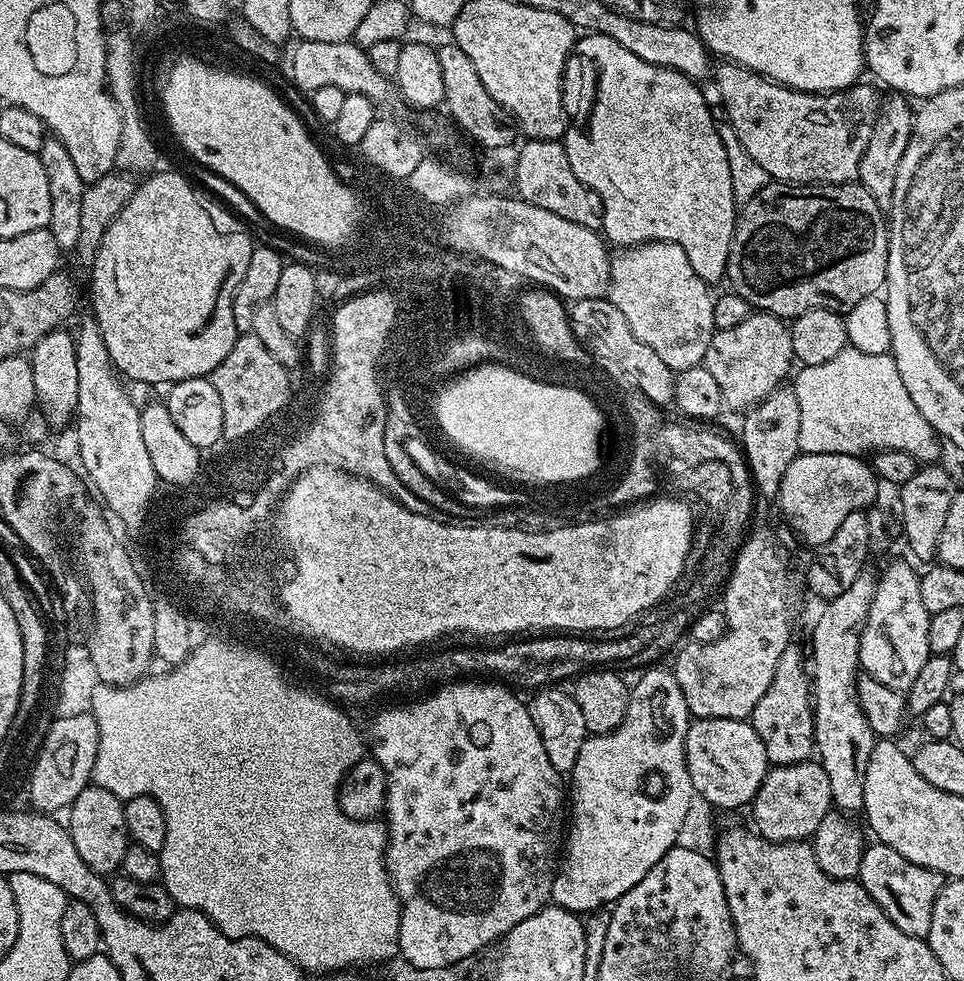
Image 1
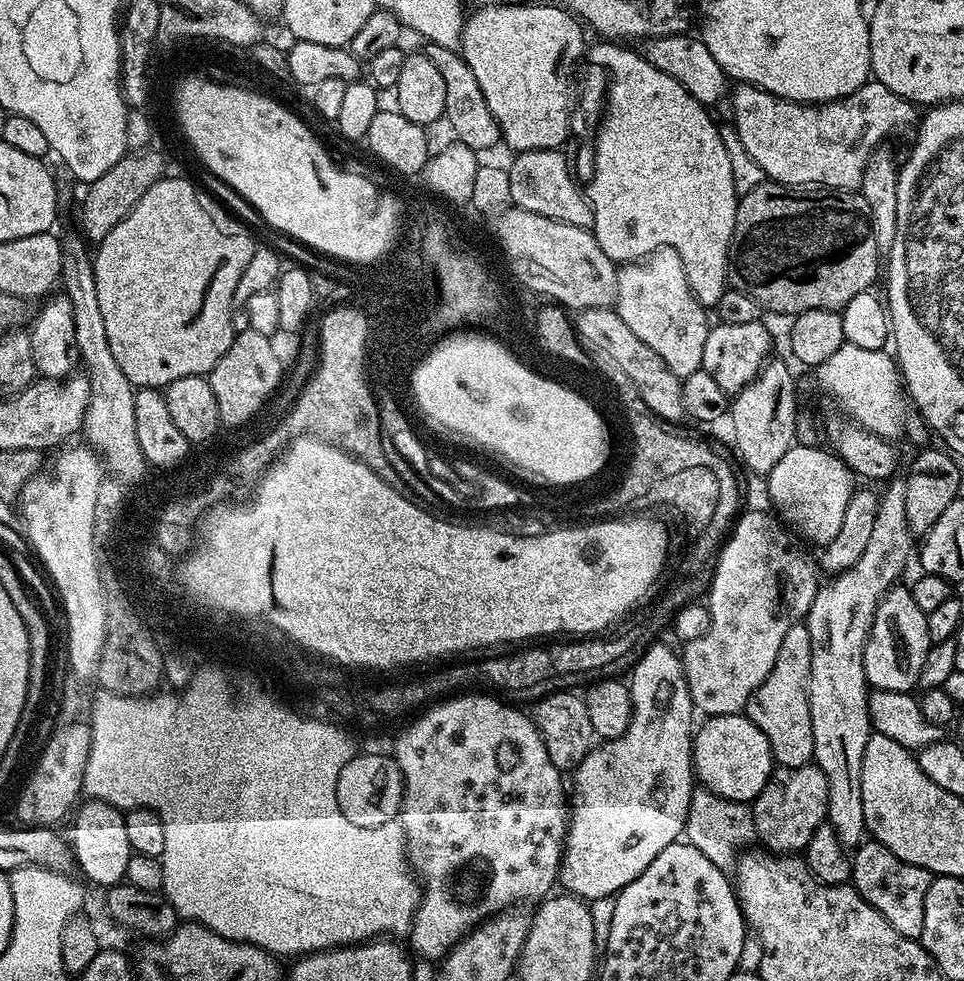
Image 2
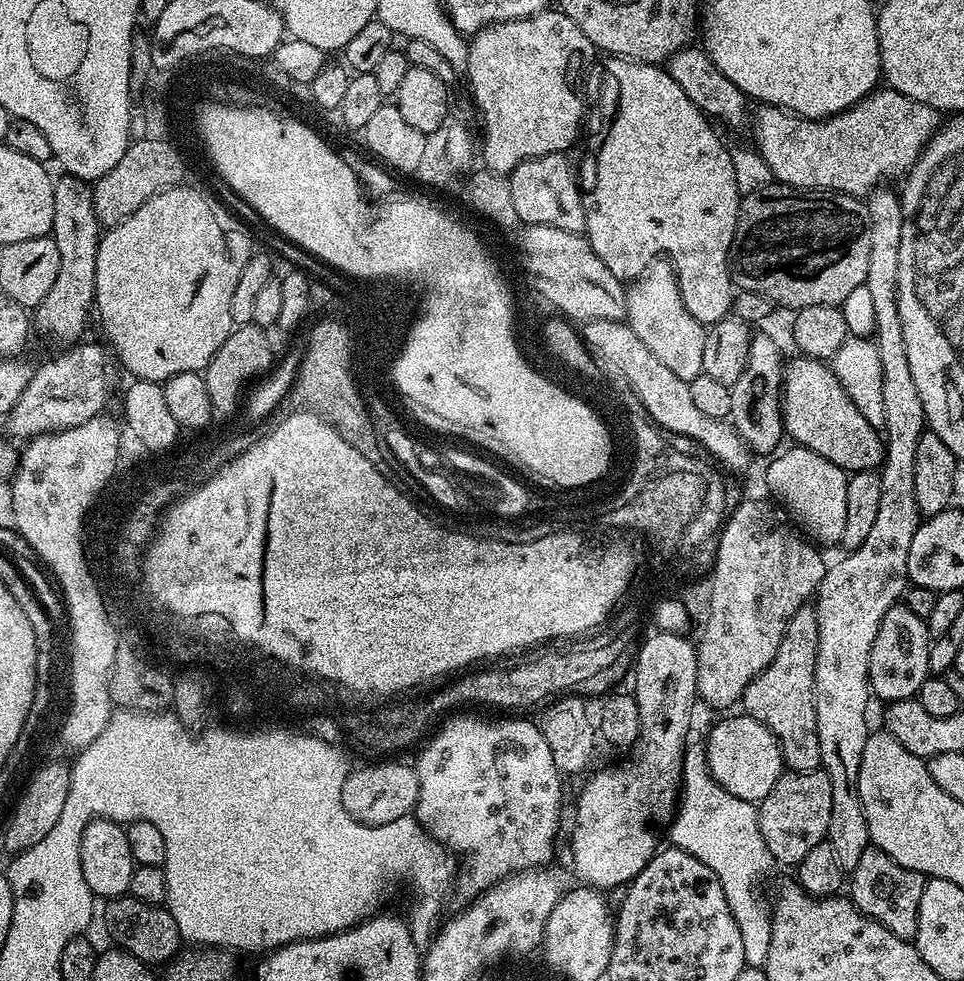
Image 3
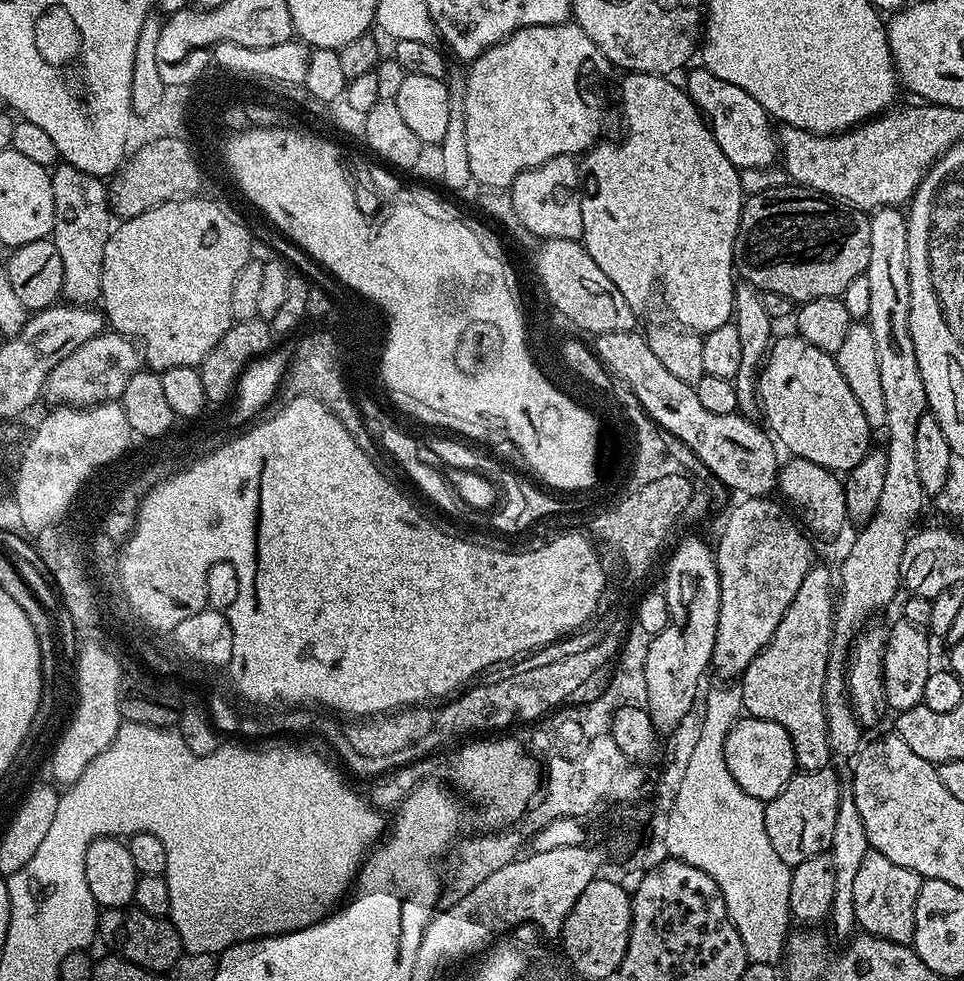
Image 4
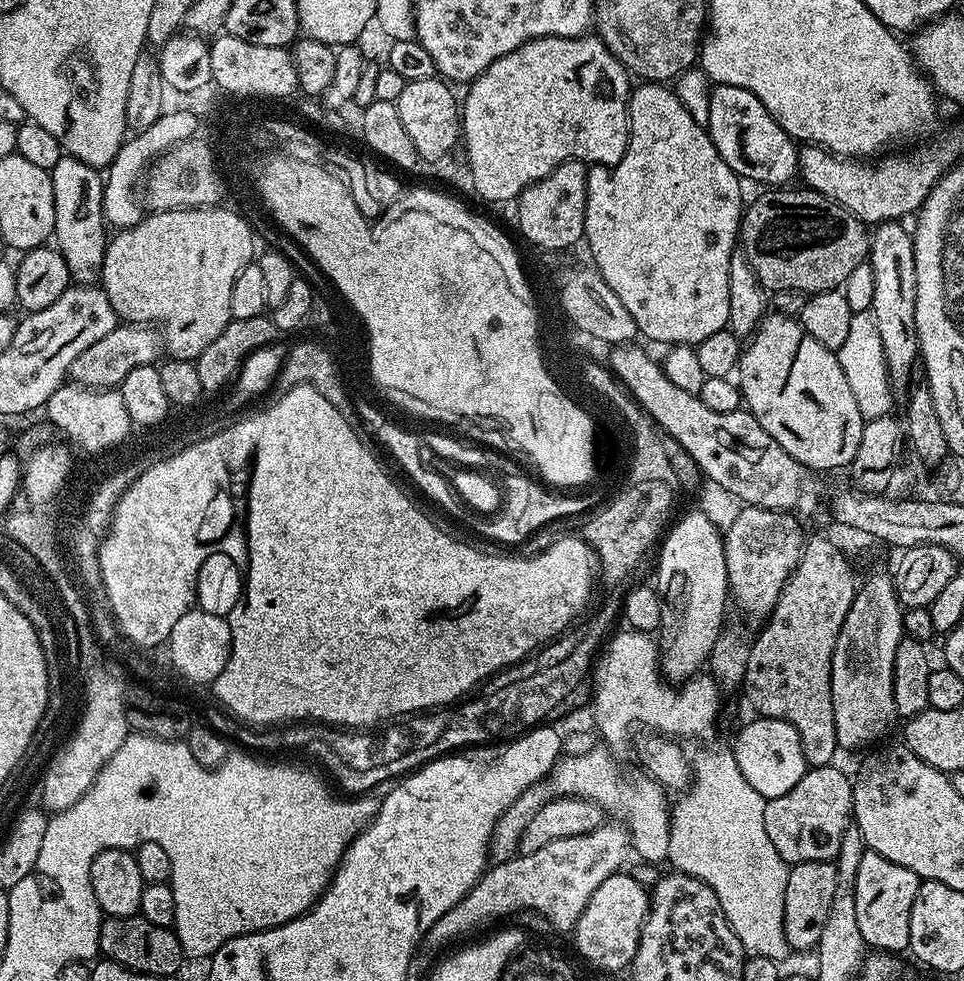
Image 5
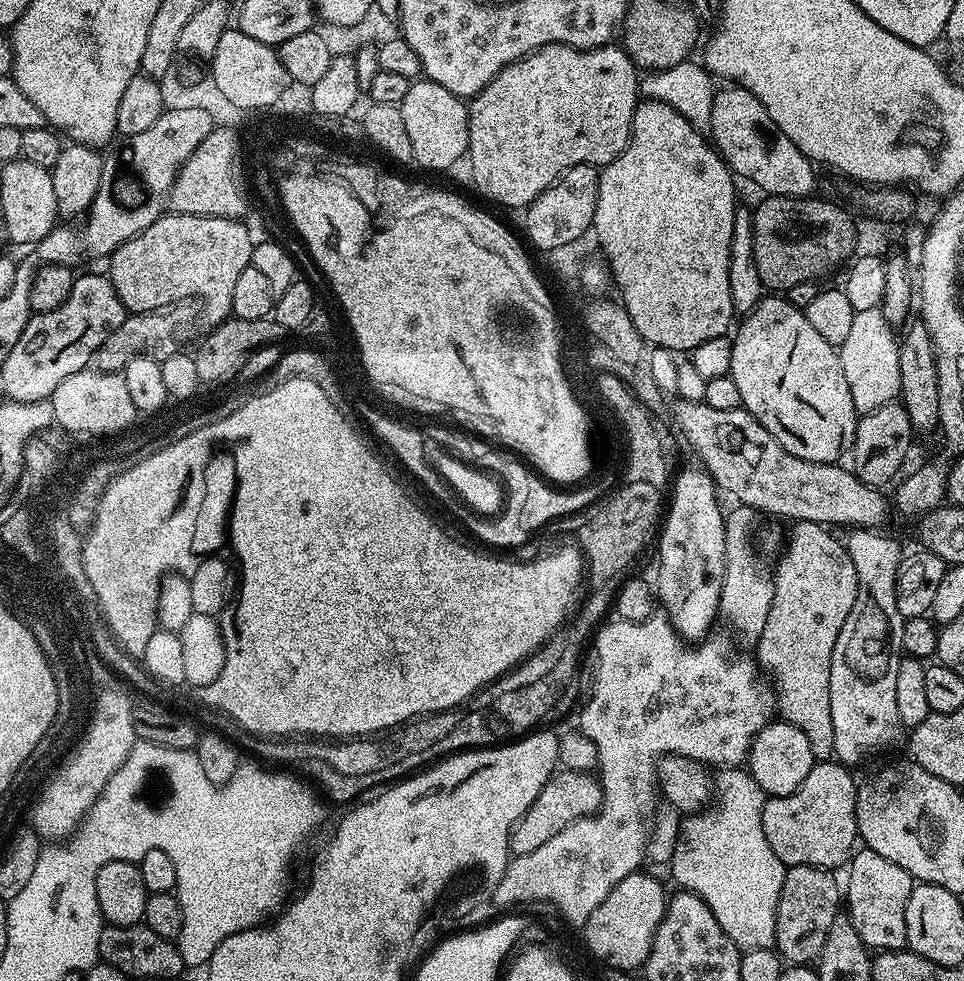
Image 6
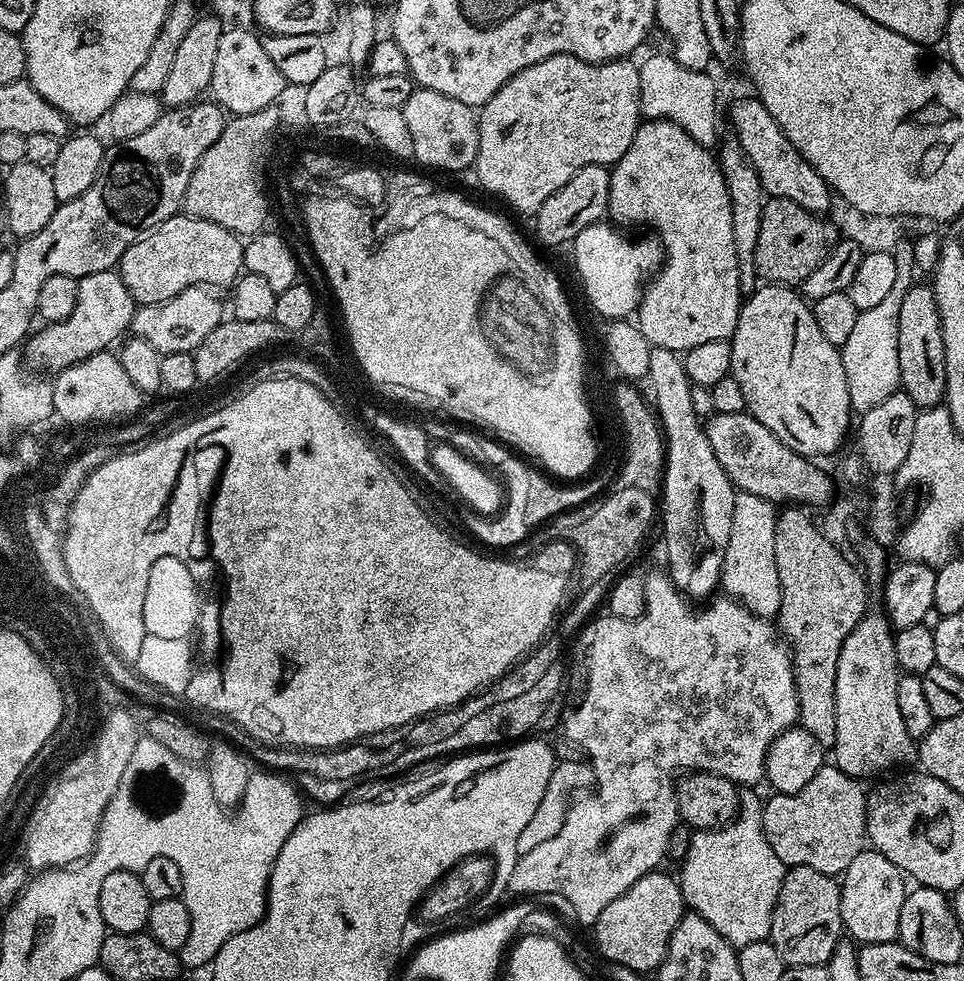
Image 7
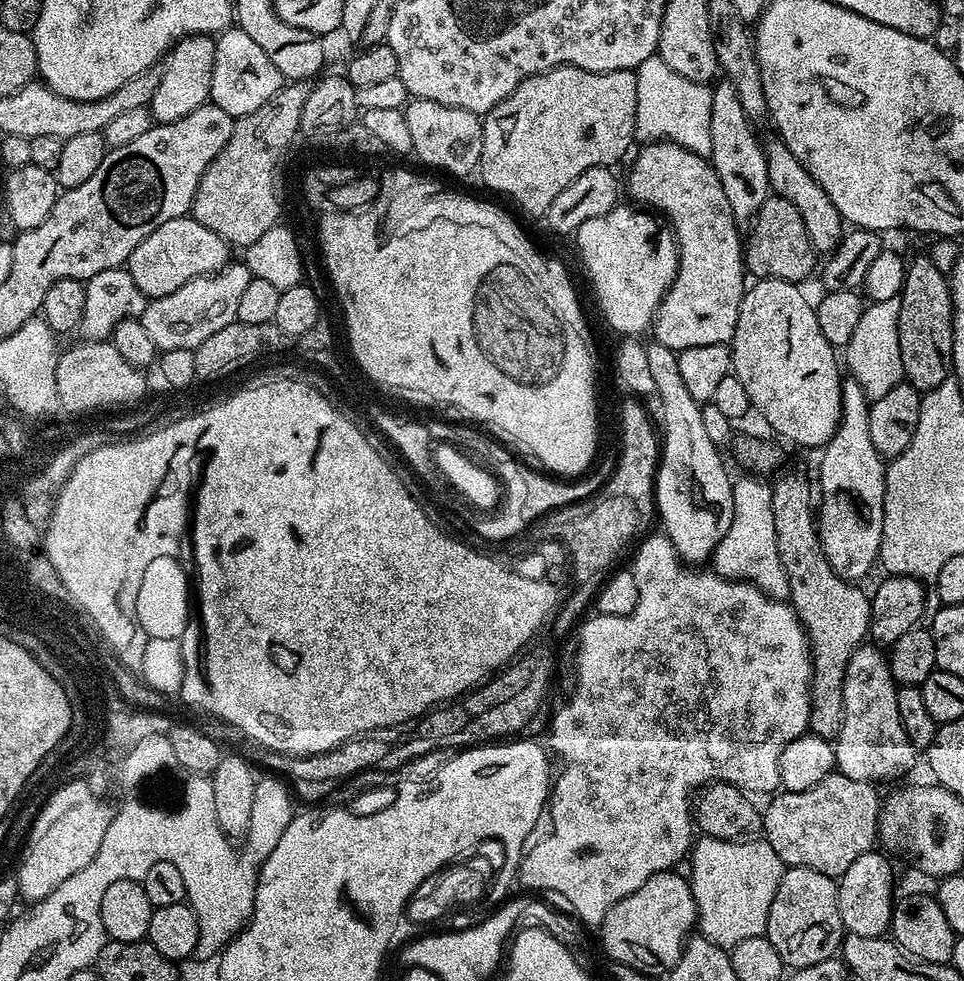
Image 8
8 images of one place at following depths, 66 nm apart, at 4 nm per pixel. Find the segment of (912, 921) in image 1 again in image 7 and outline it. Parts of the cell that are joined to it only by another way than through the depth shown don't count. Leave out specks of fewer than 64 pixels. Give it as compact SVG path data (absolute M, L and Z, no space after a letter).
M865 847L863 852L846 866L840 885L840 909L844 932L860 944L895 944L900 939L898 918L902 915L902 902L906 895L906 877L890 858L875 848Z

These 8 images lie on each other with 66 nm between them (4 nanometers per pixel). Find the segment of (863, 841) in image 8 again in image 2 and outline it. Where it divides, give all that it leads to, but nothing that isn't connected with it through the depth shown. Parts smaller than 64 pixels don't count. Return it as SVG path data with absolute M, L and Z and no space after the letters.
M815 763L797 768L777 767L764 789L751 801L755 839L773 854L800 854L807 848L814 830L825 823L828 814L826 774Z

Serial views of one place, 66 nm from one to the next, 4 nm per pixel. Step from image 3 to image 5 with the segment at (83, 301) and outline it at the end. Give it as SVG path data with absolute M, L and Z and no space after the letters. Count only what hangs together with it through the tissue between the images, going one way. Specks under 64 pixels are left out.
M67 154L50 171L54 186L54 247L66 258L66 266L76 284L96 284L110 239L109 233L104 233L105 177L101 169Z

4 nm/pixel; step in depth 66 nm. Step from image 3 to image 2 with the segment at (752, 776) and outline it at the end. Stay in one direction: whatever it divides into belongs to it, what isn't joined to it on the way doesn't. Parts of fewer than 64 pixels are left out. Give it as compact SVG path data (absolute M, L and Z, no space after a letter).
M747 715L738 716L709 716L703 721L705 724L695 729L692 737L692 771L695 779L705 789L708 789L722 799L732 800L734 803L745 804L755 800L759 792L766 786L766 782L773 774L774 761L770 742L766 742L766 734L748 720Z

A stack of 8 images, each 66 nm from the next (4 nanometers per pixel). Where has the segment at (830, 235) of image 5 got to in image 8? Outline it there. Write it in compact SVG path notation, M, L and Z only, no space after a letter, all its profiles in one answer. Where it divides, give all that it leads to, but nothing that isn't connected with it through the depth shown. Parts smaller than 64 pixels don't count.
M769 195L767 202L758 210L755 220L750 225L750 231L746 236L746 247L744 248L744 263L749 273L753 272L753 277L761 280L791 280L793 282L804 282L804 279L812 272L818 260L818 253L812 249L810 238L806 234L806 226L798 214L798 210L788 200L781 196Z

